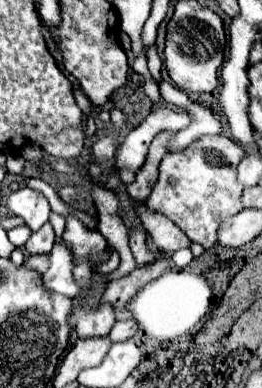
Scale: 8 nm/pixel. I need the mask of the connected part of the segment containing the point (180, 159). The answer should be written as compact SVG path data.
M203 135L181 151L171 151L159 163L159 177L145 205L171 219L193 243L211 249L217 245L221 221L241 211L243 187L237 181L237 165L245 157L239 143L223 135Z

